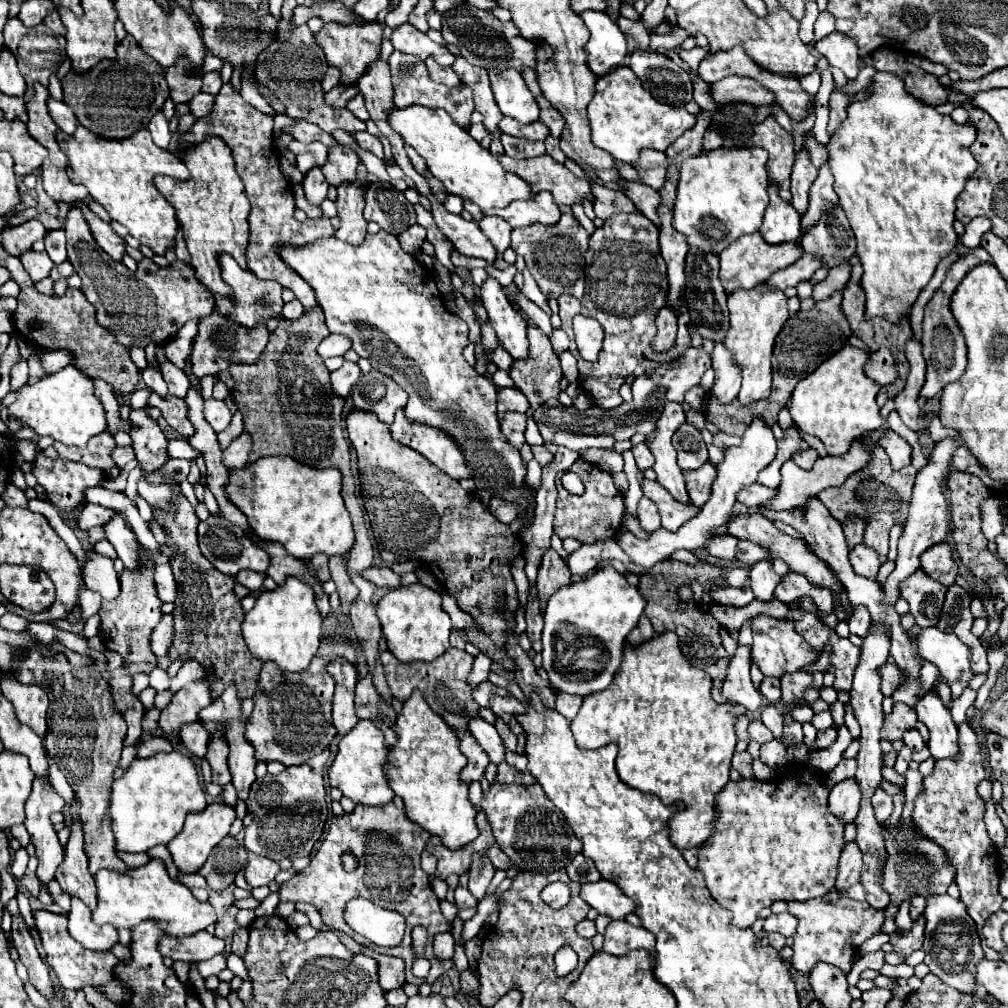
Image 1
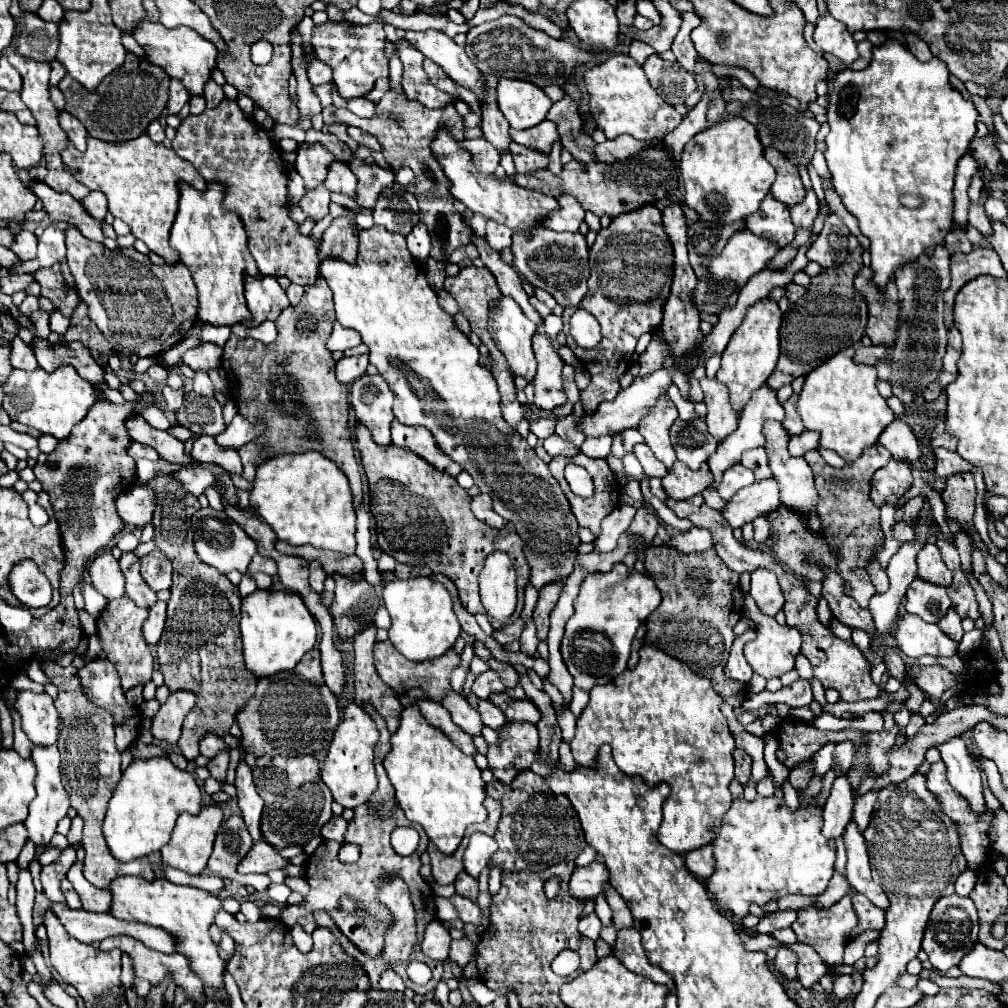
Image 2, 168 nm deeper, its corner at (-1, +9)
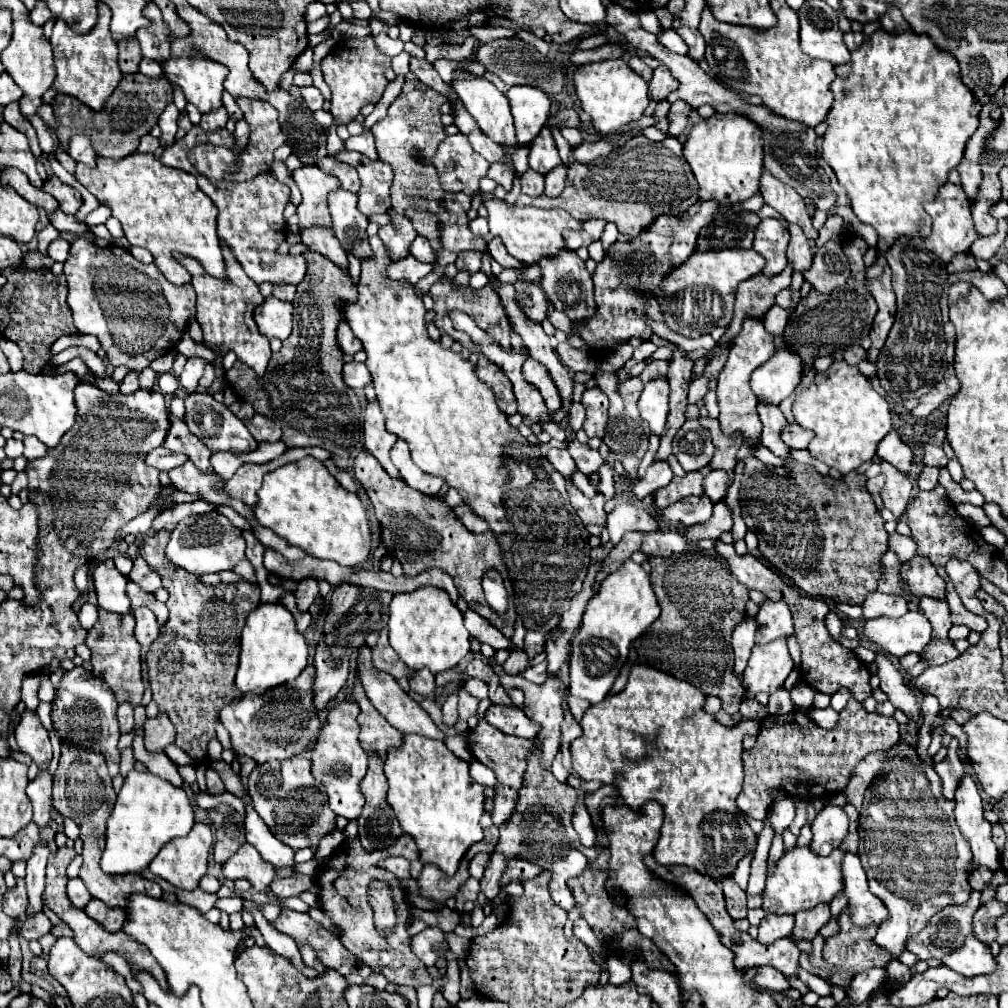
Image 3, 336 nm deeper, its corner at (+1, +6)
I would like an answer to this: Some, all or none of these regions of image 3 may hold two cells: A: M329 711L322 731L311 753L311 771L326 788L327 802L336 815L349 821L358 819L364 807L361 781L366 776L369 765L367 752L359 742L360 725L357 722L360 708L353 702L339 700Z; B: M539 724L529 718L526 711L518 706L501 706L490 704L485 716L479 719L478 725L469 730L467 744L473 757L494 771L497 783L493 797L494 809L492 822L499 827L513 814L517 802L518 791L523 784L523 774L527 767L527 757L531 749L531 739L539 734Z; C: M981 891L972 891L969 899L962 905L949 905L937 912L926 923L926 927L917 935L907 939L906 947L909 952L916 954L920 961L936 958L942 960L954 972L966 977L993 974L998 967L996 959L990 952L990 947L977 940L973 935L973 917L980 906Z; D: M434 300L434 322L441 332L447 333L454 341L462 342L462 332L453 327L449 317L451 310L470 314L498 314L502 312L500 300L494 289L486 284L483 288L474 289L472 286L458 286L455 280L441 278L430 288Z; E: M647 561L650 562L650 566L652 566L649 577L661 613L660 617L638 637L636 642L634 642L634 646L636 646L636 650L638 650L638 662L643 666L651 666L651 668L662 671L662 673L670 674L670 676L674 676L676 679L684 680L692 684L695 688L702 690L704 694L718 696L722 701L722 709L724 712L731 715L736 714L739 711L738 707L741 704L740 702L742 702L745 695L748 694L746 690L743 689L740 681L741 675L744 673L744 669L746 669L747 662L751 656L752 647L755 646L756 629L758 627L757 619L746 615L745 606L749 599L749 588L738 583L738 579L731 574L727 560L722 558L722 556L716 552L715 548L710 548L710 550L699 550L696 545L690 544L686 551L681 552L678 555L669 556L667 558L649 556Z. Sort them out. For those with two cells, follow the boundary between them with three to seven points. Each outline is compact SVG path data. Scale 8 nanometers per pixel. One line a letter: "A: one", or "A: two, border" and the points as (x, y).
A: one
B: two, border (483, 718), (507, 733), (530, 739)
C: two, border (972, 935), (968, 935), (960, 946), (948, 953), (942, 960)
D: one
E: two, border (747, 616), (733, 628), (730, 638), (730, 648), (734, 657), (732, 671), (740, 675)

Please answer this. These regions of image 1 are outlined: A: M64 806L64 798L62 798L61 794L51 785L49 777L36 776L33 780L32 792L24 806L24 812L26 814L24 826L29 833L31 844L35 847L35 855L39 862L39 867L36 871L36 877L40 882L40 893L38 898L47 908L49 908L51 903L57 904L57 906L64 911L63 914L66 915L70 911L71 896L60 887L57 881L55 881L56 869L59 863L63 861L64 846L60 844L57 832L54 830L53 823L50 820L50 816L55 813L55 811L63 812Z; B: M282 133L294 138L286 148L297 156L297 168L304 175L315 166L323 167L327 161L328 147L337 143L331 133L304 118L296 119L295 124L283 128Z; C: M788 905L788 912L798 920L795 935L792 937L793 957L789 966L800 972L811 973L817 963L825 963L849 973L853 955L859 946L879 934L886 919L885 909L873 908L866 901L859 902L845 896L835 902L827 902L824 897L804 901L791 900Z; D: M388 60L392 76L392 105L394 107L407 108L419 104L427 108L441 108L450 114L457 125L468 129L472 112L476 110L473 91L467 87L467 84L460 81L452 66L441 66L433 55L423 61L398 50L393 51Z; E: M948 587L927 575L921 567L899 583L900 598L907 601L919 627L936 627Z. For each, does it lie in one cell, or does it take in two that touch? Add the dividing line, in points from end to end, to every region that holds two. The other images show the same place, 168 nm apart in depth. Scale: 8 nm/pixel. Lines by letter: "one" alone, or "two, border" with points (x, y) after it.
A: two, border (54, 880), (45, 886), (46, 892), (53, 902)
B: two, border (294, 139), (305, 143), (318, 140), (328, 146)
C: one
D: two, border (424, 61), (428, 73), (444, 85), (454, 87), (460, 81)
E: one

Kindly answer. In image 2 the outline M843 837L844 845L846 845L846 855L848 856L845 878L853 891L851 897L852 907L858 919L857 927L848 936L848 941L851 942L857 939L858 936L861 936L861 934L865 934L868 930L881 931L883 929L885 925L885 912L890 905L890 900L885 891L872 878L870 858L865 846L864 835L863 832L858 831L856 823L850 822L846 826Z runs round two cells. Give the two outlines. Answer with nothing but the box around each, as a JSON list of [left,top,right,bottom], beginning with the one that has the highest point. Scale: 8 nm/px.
[[843,822,890,912],[848,891,885,941]]

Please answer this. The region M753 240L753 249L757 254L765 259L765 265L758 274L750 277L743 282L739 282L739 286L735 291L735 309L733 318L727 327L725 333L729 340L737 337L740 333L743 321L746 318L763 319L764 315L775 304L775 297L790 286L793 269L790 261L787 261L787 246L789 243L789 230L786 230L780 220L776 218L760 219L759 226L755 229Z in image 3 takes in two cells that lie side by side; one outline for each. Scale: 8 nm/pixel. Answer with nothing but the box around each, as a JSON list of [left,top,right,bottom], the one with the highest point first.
[[753,218,789,275],[725,261,793,340]]

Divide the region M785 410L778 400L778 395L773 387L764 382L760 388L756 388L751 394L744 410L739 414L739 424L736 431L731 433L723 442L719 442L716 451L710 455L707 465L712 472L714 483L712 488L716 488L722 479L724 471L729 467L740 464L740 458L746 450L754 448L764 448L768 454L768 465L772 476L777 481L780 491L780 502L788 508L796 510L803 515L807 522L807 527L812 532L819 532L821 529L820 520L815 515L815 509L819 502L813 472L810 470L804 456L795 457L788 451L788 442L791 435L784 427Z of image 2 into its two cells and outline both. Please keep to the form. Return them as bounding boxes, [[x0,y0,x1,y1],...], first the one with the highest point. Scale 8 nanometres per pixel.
[[707,382,785,488],[762,419,821,532]]

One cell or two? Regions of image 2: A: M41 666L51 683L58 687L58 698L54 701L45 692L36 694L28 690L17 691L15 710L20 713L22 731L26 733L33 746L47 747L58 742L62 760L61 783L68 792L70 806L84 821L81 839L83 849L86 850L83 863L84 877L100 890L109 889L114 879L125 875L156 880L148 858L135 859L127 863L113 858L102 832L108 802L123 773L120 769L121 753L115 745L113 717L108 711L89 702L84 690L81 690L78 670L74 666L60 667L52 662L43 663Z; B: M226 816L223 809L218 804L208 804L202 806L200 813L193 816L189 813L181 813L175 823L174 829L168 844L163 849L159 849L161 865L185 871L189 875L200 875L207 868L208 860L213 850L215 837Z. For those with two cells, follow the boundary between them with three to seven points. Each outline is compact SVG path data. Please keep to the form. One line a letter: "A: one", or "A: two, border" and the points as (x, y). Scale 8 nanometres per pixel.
A: two, border (55, 701), (55, 709), (60, 719), (57, 740)
B: one

